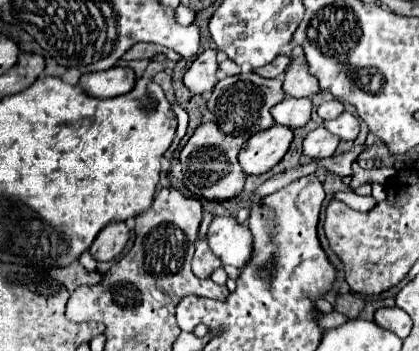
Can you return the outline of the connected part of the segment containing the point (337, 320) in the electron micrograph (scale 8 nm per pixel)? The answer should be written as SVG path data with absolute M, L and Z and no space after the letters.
M334 311L334 313L324 313L324 315L320 317L320 325L322 325L324 329L336 329L336 327L344 325L346 321L348 321L348 317L342 315L342 313L338 313L338 311Z

